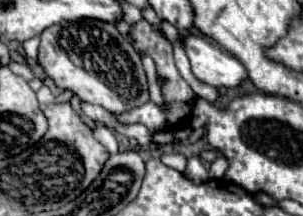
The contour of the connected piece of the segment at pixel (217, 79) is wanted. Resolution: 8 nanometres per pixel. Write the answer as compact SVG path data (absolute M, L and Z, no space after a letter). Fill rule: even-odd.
M185 35L185 51L193 75L213 87L239 87L247 79L247 69L227 51L211 45L203 37Z

